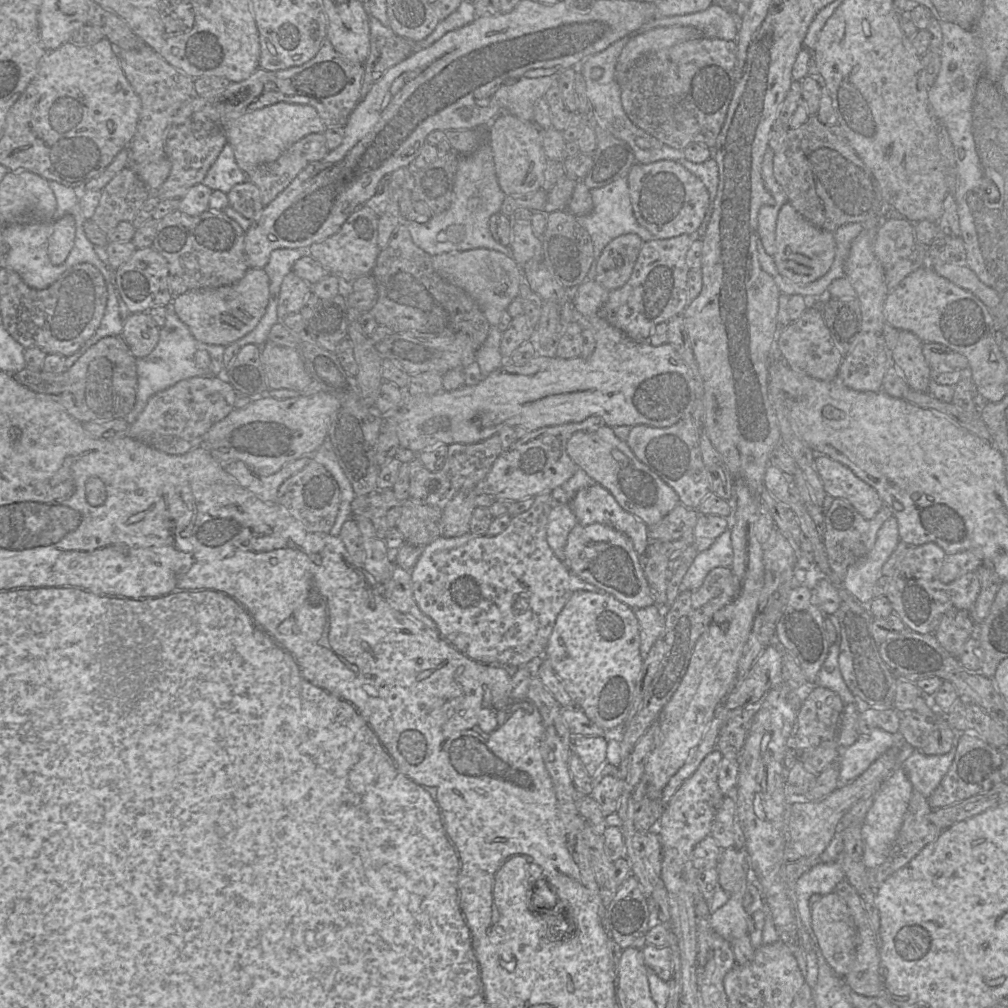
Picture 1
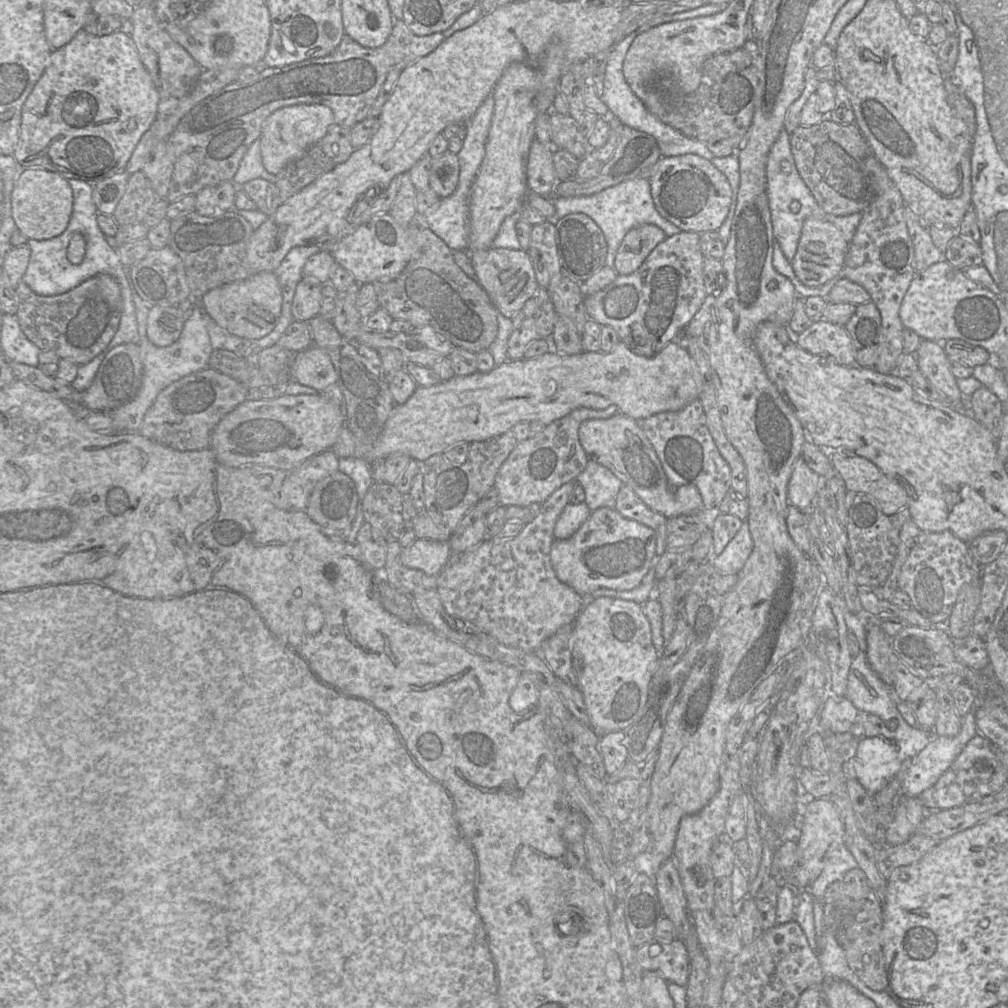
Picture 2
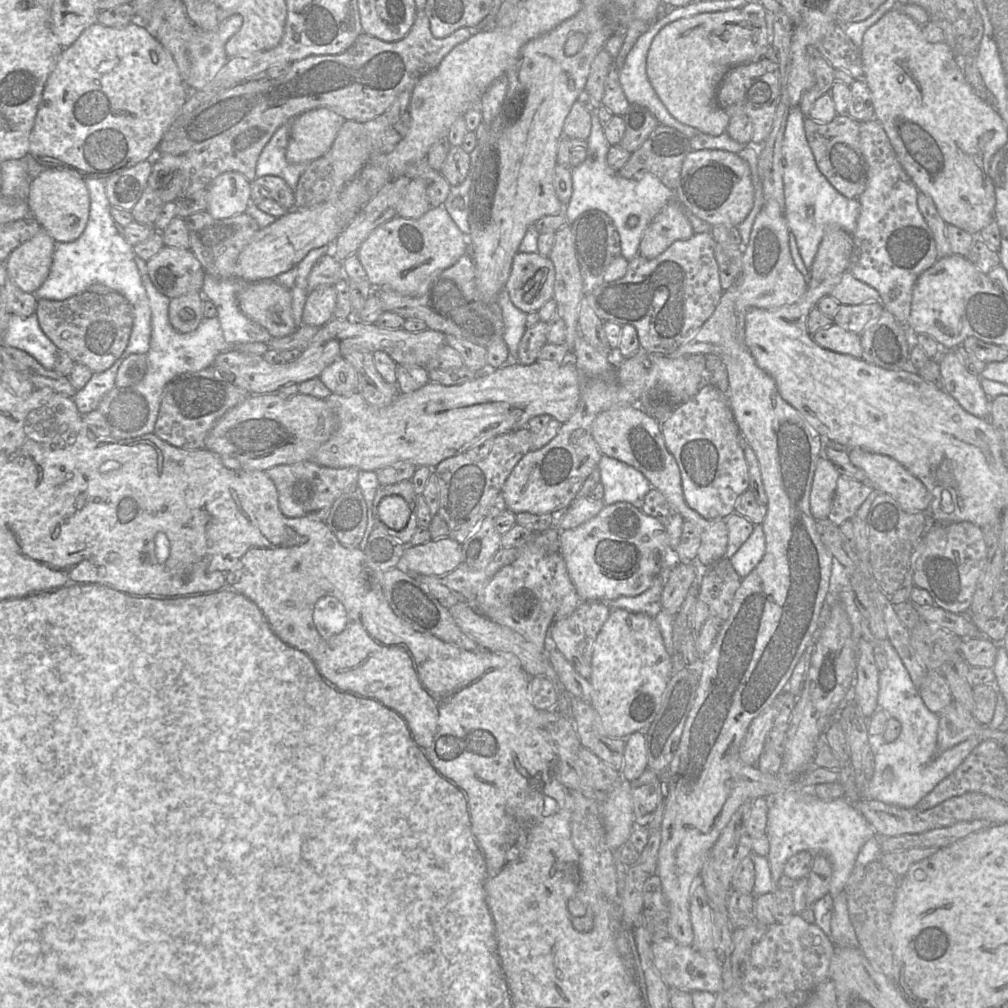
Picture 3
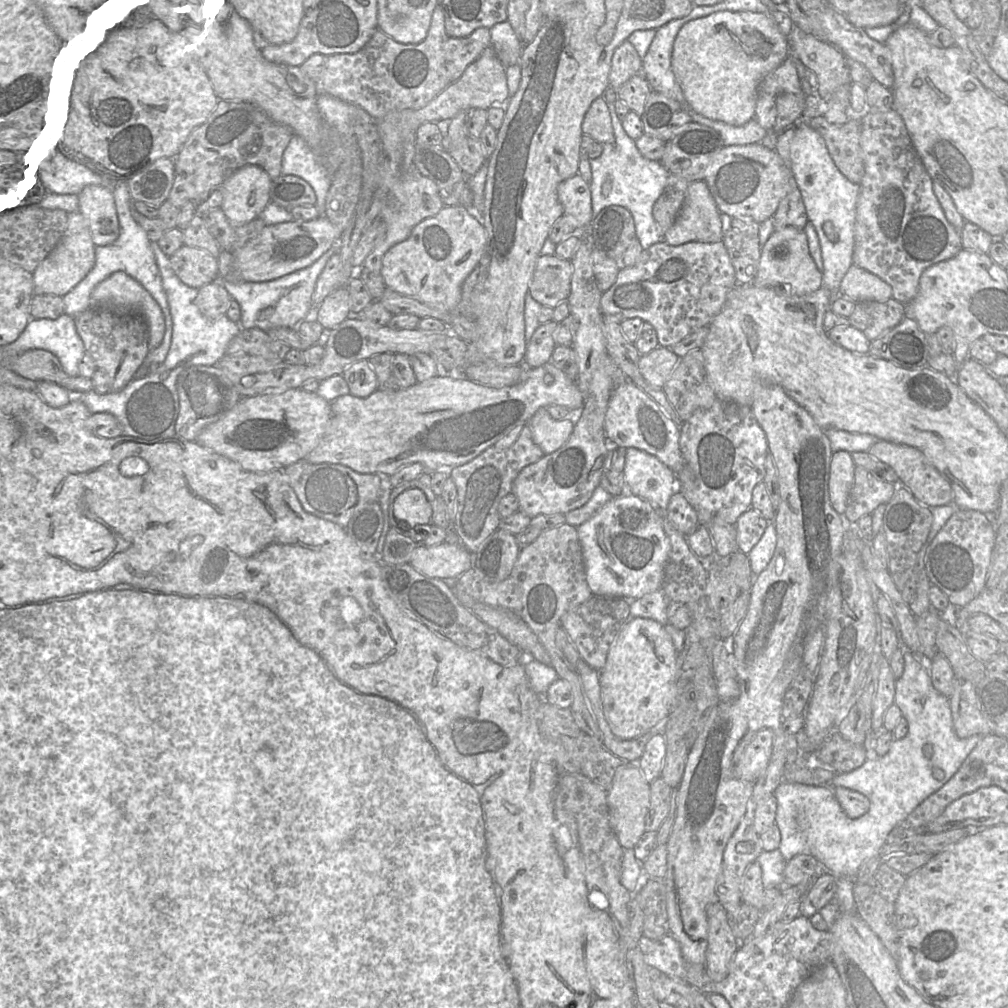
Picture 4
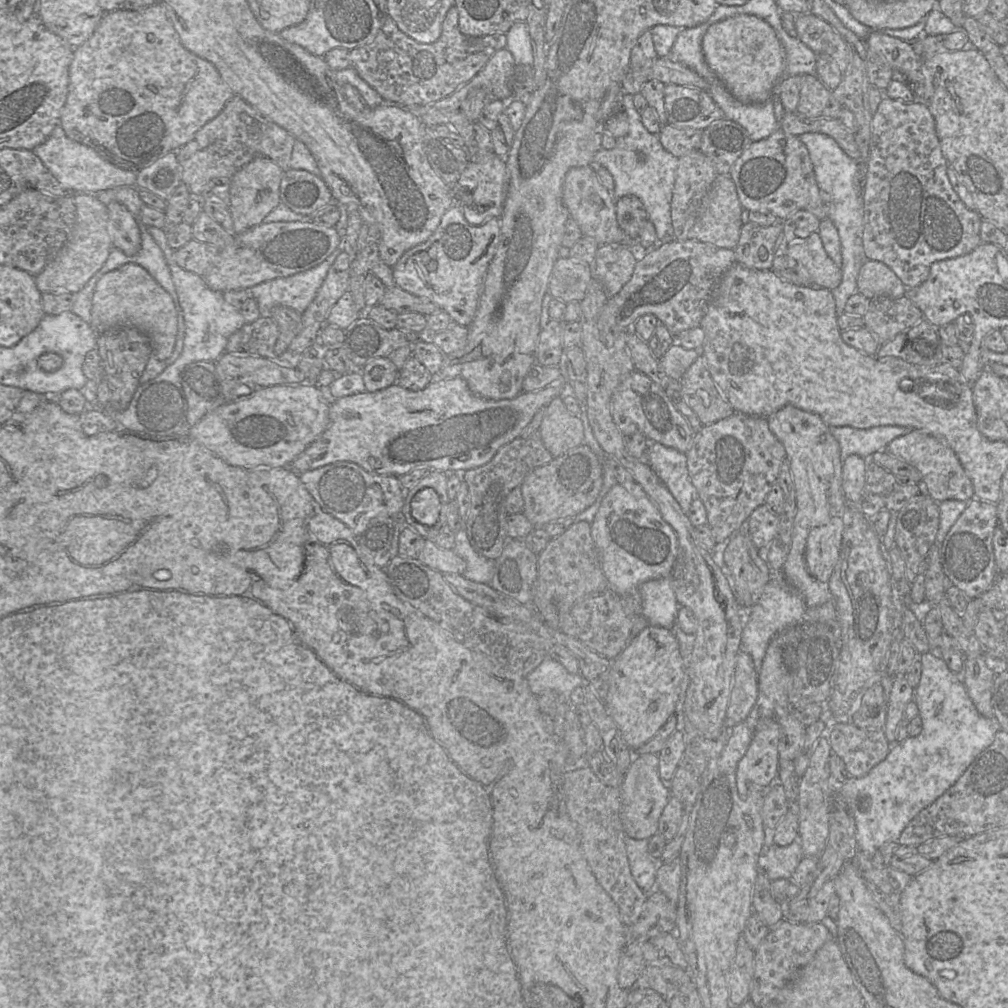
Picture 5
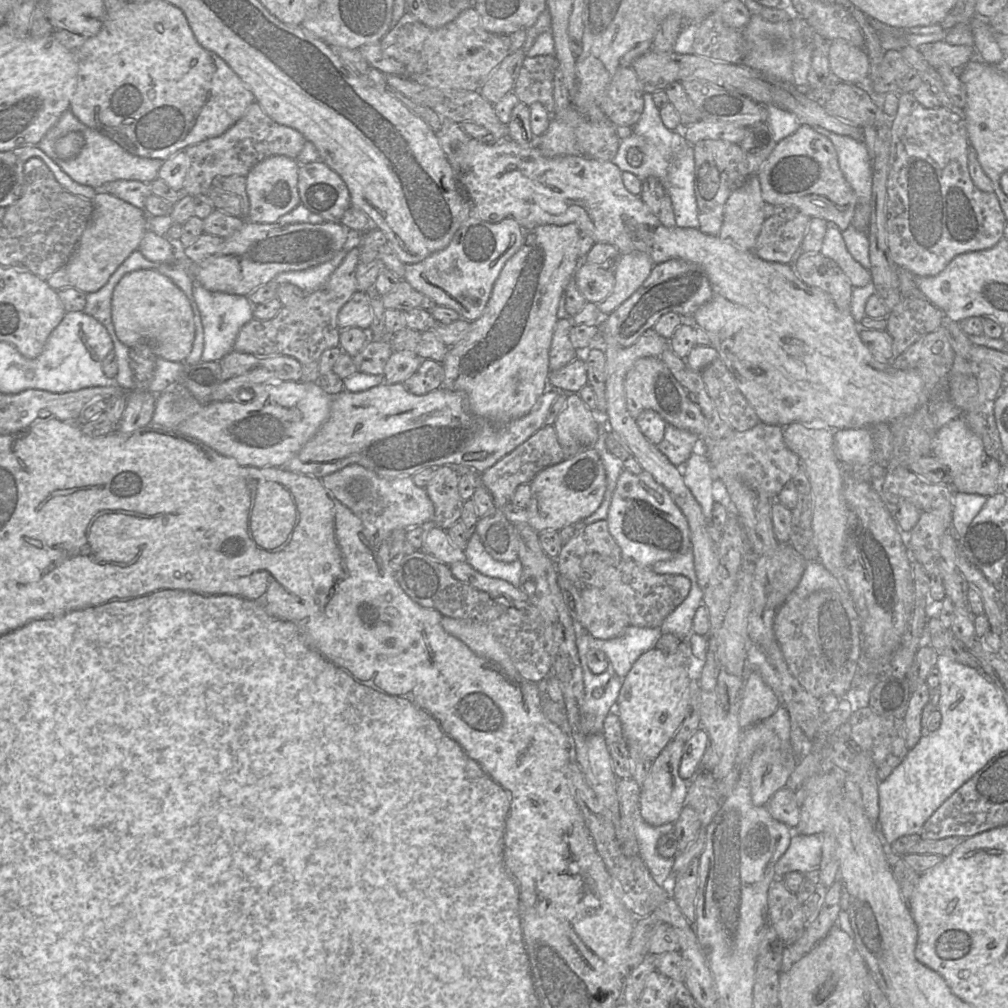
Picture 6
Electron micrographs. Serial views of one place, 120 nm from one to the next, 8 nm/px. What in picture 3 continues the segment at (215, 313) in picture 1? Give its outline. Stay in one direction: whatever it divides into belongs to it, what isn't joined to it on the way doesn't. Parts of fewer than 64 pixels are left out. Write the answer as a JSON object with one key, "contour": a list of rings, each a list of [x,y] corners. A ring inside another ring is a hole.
{"contour":[[[275,281],[245,284],[237,295],[240,310],[264,327],[272,337],[288,336],[297,329],[289,290]]]}

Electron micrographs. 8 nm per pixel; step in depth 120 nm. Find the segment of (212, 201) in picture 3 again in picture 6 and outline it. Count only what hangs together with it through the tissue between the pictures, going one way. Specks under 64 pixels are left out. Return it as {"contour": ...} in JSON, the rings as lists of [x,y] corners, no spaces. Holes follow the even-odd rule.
{"contour":[[[283,155],[270,156],[257,163],[246,175],[246,193],[249,199],[249,213],[245,222],[276,223],[278,219],[300,204],[298,192],[297,159]]]}

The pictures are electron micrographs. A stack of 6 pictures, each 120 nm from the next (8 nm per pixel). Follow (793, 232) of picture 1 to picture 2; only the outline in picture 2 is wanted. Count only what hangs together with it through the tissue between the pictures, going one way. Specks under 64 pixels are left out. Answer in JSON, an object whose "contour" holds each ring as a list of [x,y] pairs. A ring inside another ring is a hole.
{"contour":[[[813,216],[806,218],[797,251],[790,260],[795,275],[808,287],[817,287],[827,283],[842,272],[849,245],[850,243],[833,223]]]}

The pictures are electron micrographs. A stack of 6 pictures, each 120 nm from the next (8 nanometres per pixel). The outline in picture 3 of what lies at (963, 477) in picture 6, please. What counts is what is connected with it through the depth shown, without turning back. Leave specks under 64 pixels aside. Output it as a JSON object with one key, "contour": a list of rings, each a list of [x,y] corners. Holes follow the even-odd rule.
{"contour":[[[863,449],[848,454],[851,463],[865,472],[874,491],[890,494],[907,512],[928,510],[931,496],[926,486],[898,461]]]}

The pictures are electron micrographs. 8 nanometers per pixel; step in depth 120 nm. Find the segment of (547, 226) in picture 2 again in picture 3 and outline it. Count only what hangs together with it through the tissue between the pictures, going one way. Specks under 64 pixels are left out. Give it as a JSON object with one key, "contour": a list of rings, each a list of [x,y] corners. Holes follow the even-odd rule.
{"contour":[[[568,226],[559,229],[554,234],[553,248],[548,255],[555,268],[553,299],[557,302],[557,310],[565,321],[565,345],[572,353],[576,340],[582,338],[578,325],[579,308],[587,291]]]}

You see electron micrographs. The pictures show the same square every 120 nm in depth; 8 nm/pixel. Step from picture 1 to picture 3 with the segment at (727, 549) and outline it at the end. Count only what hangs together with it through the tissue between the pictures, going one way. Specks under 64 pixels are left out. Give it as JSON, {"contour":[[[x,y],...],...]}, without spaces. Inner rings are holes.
{"contour":[[[755,525],[752,534],[730,557],[730,561],[736,572],[742,577],[749,575],[764,557],[766,551],[766,541],[763,528]]]}

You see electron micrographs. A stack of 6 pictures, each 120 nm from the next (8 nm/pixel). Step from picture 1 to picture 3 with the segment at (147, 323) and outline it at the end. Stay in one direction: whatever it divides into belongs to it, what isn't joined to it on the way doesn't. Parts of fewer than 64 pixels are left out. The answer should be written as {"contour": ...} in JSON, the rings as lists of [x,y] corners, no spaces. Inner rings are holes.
{"contour":[[[200,291],[172,299],[168,315],[173,328],[183,334],[194,331],[204,318],[204,300]]]}

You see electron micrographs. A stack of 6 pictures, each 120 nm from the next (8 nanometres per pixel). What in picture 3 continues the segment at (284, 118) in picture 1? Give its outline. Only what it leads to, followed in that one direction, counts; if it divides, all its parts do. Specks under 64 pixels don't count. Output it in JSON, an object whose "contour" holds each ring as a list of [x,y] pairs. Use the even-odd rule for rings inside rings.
{"contour":[[[328,108],[305,111],[290,121],[286,159],[290,163],[311,162],[331,148],[345,118]]]}

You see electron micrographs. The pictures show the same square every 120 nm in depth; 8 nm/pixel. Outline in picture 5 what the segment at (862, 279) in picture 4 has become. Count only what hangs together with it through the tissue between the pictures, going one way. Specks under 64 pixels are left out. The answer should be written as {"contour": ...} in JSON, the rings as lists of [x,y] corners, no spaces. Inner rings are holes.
{"contour":[[[867,260],[857,275],[858,294],[868,299],[905,296],[907,289],[898,276],[882,262]]]}

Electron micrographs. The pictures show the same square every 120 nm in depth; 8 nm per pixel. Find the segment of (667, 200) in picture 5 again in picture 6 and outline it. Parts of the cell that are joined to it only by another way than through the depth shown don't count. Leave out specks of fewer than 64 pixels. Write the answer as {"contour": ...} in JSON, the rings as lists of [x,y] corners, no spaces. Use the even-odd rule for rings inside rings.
{"contour":[[[647,93],[644,94],[644,109],[641,117],[633,125],[633,133],[629,138],[621,140],[612,163],[622,171],[634,174],[642,182],[651,176],[657,178],[672,201],[676,218],[675,226],[698,229],[693,146],[688,144],[681,131],[671,131],[664,125],[660,116],[660,108]],[[631,149],[638,149],[642,154],[642,160],[638,166],[632,166],[627,159]]]}

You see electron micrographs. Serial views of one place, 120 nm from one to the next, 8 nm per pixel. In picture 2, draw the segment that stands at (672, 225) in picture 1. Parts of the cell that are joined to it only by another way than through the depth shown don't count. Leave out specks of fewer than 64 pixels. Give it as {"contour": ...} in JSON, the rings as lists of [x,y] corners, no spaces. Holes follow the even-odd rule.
{"contour":[[[695,154],[662,157],[653,167],[648,180],[656,210],[681,231],[716,231],[728,216],[733,191],[726,176],[711,160]]]}

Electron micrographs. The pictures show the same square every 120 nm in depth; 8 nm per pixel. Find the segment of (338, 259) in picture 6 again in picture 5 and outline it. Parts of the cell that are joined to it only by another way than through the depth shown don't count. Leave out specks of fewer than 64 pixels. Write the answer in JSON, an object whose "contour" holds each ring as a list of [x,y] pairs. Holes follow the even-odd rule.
{"contour":[[[342,247],[331,253],[323,262],[291,276],[265,281],[248,289],[255,299],[261,316],[270,316],[276,306],[285,306],[302,314],[314,300],[330,267],[342,253]]]}

